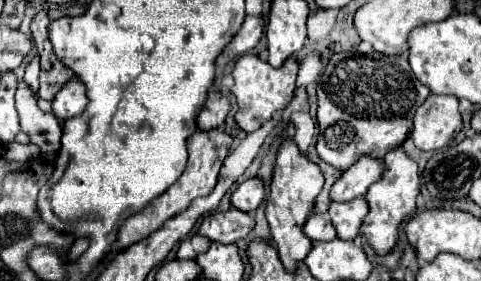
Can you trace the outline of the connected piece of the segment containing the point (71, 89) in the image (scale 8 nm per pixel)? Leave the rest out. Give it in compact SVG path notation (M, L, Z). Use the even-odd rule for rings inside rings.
M74 77L72 81L68 81L54 97L52 101L52 113L60 119L66 121L70 117L80 115L88 105L88 97L86 97L86 89L82 87L82 83L78 81L78 77Z

